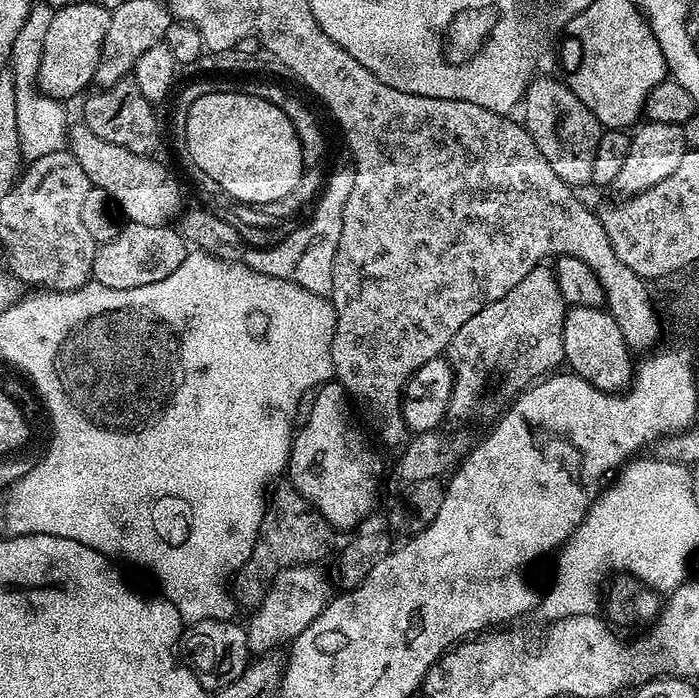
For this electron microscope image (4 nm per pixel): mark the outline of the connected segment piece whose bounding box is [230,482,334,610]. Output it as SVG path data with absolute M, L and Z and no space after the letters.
M277 483L271 489L254 550L231 581L230 591L237 609L255 610L266 598L272 580L280 571L296 565L319 565L320 559L332 548L332 525L326 522L324 515L313 504L298 494L294 485L283 483Z

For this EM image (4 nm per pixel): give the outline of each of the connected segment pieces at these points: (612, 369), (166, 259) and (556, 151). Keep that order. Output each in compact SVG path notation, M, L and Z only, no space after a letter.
M569 307L564 314L564 360L571 371L580 376L590 386L603 392L625 391L631 385L634 375L634 353L629 348L626 338L622 338L622 330L618 330L618 322L614 322L611 312L604 308Z
M128 222L121 227L113 240L97 247L92 267L92 280L102 286L110 286L110 290L134 290L138 286L150 286L150 282L162 282L162 278L174 274L174 270L182 266L185 255L186 242L175 227L142 226Z
M543 74L537 75L524 92L522 101L522 123L528 129L534 146L542 150L542 158L550 162L554 174L562 178L573 190L580 190L583 184L592 184L594 174L594 150L598 150L598 138L602 125L594 114L574 95L563 79L551 80Z

